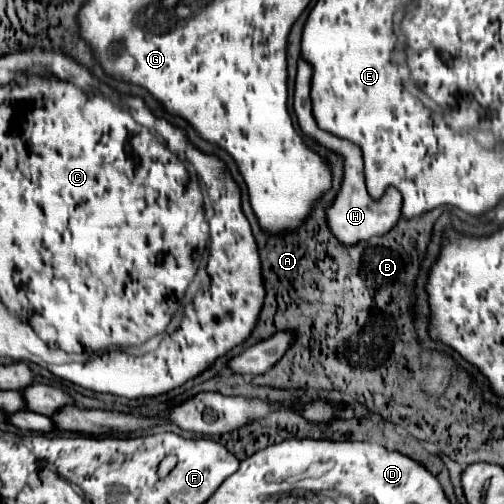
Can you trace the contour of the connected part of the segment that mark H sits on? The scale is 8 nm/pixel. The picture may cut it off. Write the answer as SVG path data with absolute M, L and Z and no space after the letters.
M299 60L297 80L295 80L295 100L293 100L293 110L295 110L295 116L297 116L297 124L299 124L299 128L301 128L303 134L307 134L309 138L313 138L323 148L327 148L331 152L337 152L343 158L343 180L341 180L341 186L339 186L337 196L331 202L331 206L325 208L327 228L347 248L357 246L359 242L365 242L365 240L369 240L373 236L385 236L385 234L391 232L391 228L399 220L399 214L401 214L401 194L397 194L397 190L387 190L385 198L381 198L381 200L369 198L369 194L365 190L365 180L363 180L361 150L357 150L357 146L353 146L351 142L341 142L341 138L333 138L331 134L325 134L323 130L317 130L315 118L311 114L309 78L311 78L309 64L305 64L303 60Z

